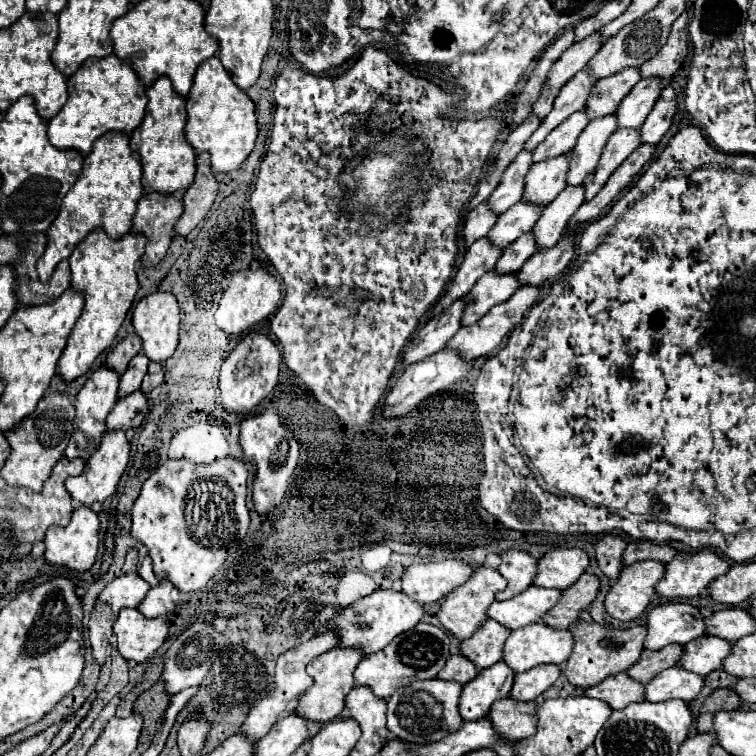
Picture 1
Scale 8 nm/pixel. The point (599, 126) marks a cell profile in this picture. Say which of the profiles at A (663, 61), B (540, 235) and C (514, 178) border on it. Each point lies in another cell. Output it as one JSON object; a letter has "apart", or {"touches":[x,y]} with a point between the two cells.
{"A":"apart","B":{"touches":[574,185]},"C":"apart"}

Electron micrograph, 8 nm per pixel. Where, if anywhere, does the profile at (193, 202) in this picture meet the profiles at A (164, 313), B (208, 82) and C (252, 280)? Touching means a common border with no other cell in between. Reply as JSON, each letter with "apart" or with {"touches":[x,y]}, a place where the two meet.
{"A":"apart","B":{"touches":[208,162]},"C":"apart"}

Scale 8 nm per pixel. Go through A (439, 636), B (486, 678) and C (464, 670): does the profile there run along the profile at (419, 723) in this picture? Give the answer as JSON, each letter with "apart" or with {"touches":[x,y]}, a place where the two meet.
{"A":{"touches":[409,683]},"B":{"touches":[458,703]},"C":{"touches":[448,680]}}

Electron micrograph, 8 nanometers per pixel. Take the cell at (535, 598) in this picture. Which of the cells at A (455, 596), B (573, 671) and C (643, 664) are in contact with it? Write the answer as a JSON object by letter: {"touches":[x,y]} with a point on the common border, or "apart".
{"A":{"touches":[488,607]},"B":"apart","C":"apart"}

